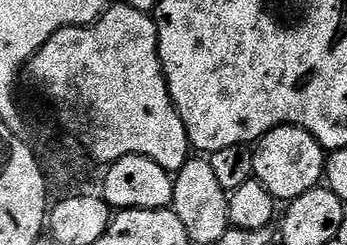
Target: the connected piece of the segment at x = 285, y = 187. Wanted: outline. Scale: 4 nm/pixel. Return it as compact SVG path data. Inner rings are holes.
M276 127L255 144L254 177L278 201L302 197L310 189L321 186L326 175L326 152L319 141L301 127Z

